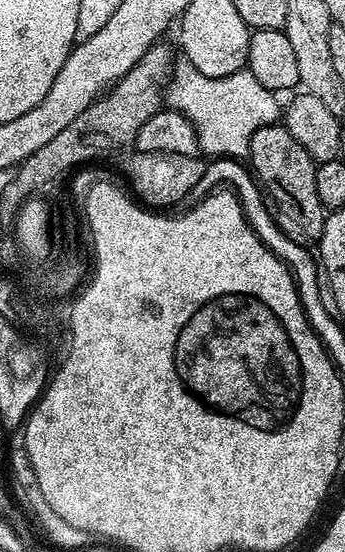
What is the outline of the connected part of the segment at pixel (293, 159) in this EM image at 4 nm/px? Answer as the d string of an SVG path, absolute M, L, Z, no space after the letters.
M274 124L259 128L259 132L251 136L247 158L248 161L253 161L252 173L260 189L267 195L275 211L276 223L282 232L301 246L316 247L323 236L327 211L323 200L319 200L319 192L315 189L318 163L313 161L307 148L303 148L303 144L299 144L299 140L291 136L285 125Z

